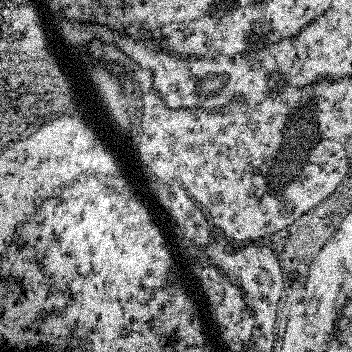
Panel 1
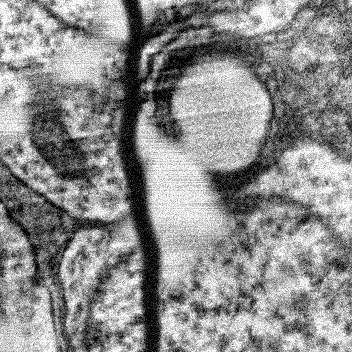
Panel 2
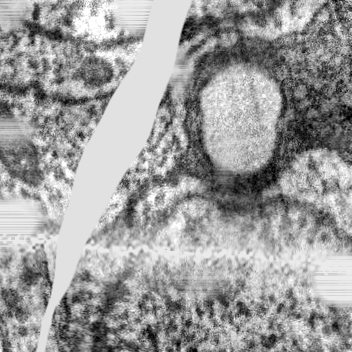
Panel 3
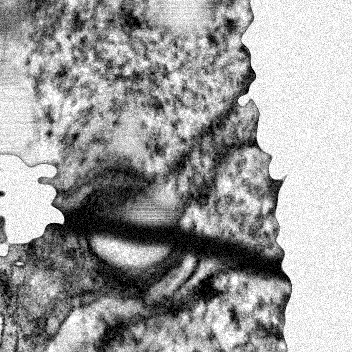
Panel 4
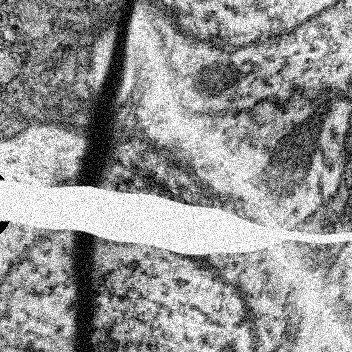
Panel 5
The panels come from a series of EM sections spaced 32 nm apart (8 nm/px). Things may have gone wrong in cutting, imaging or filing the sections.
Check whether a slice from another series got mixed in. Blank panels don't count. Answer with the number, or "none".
none

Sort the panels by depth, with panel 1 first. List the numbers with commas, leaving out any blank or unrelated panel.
1, 2, 3, 4, 5

